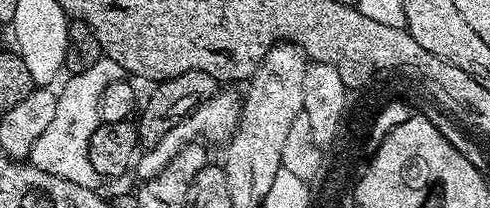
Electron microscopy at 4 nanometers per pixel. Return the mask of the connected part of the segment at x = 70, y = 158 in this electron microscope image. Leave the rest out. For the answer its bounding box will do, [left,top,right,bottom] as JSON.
[28,55,124,190]

